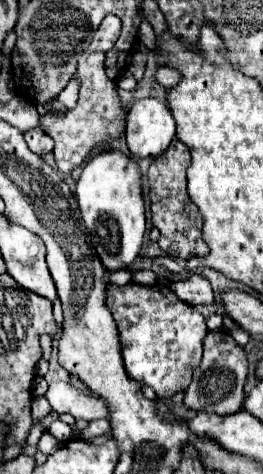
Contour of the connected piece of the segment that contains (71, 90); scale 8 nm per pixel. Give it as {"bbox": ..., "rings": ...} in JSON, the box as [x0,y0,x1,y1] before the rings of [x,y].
{"bbox":[44,76,80,109],"rings":[[[75,76],[69,82],[69,85],[57,96],[55,99],[50,100],[44,106],[50,108],[54,101],[59,100],[63,103],[68,109],[74,108],[77,104],[78,93],[80,88],[80,82]]]}

